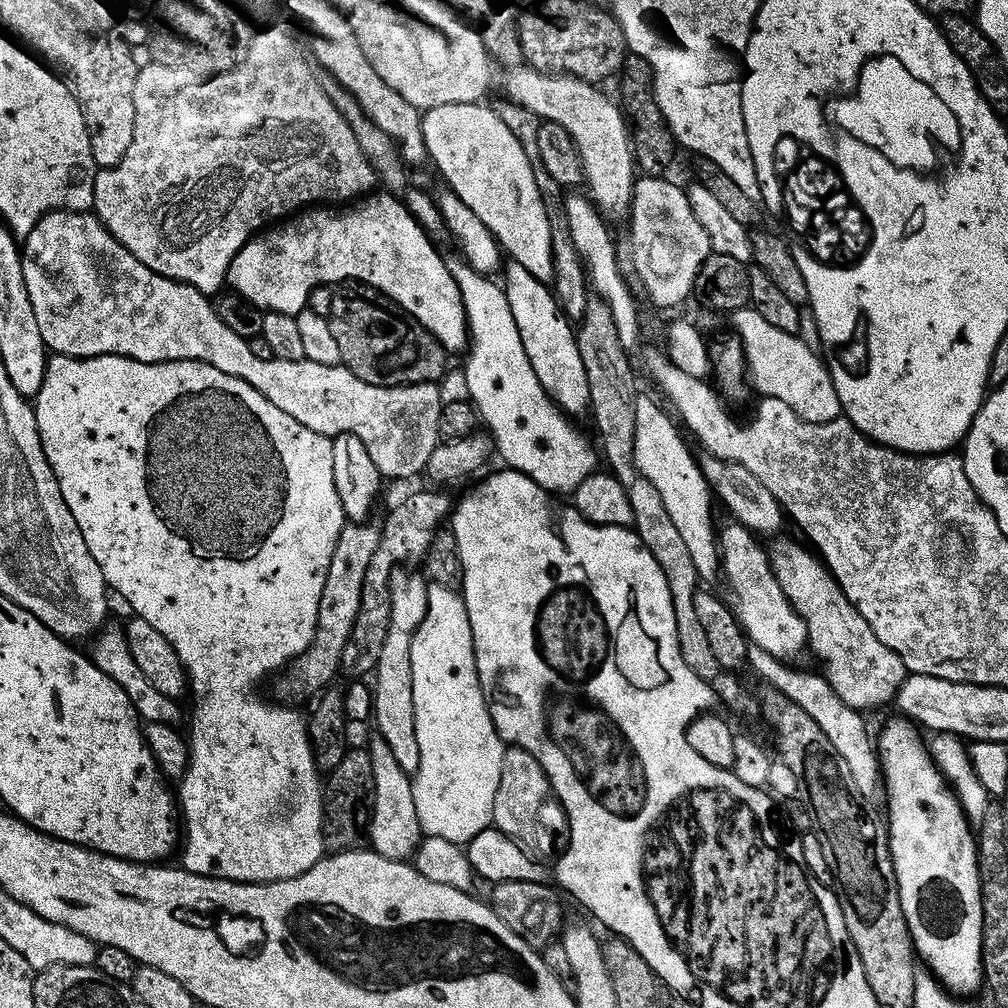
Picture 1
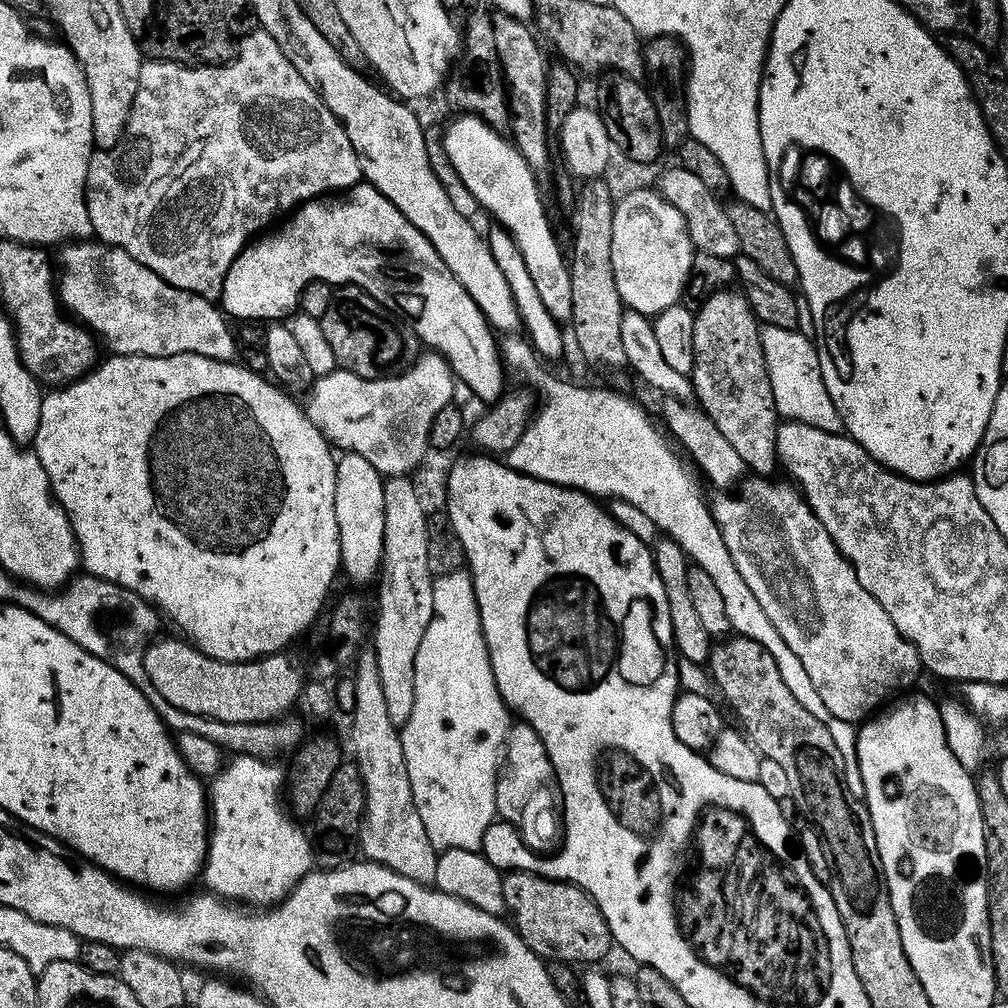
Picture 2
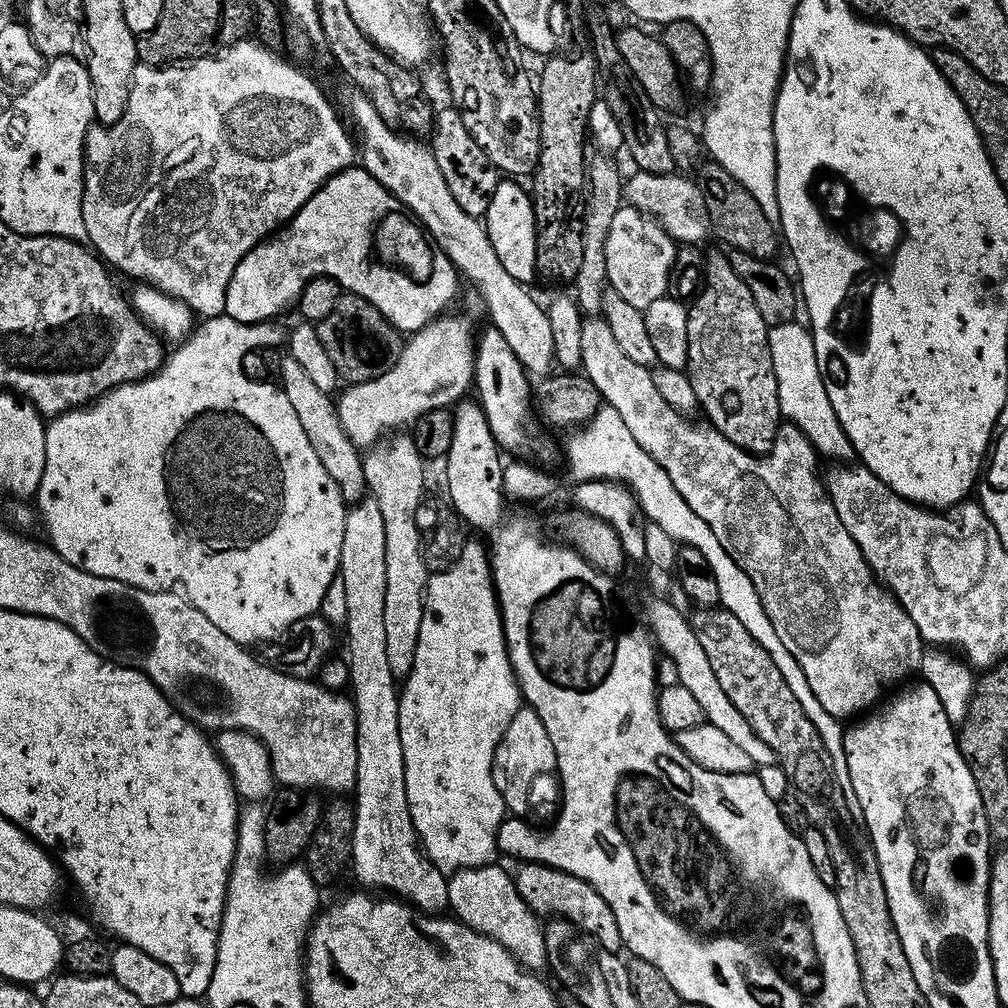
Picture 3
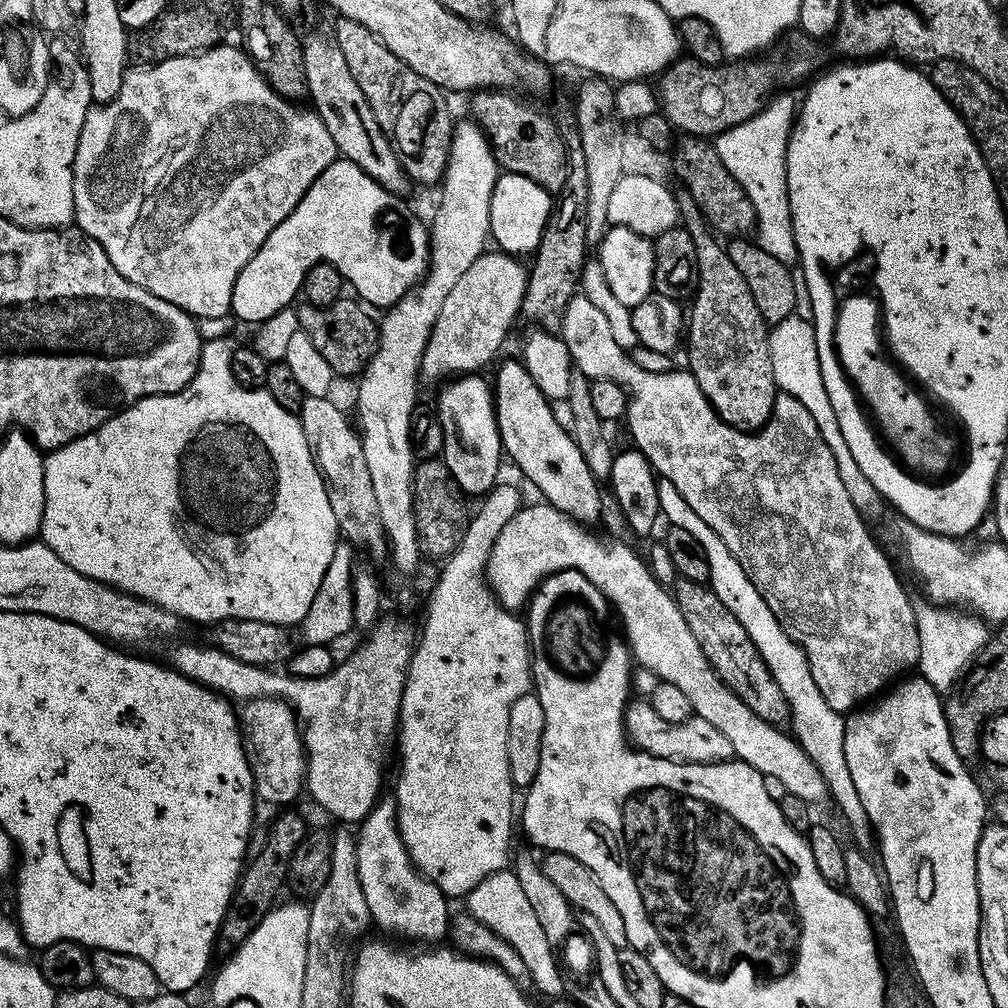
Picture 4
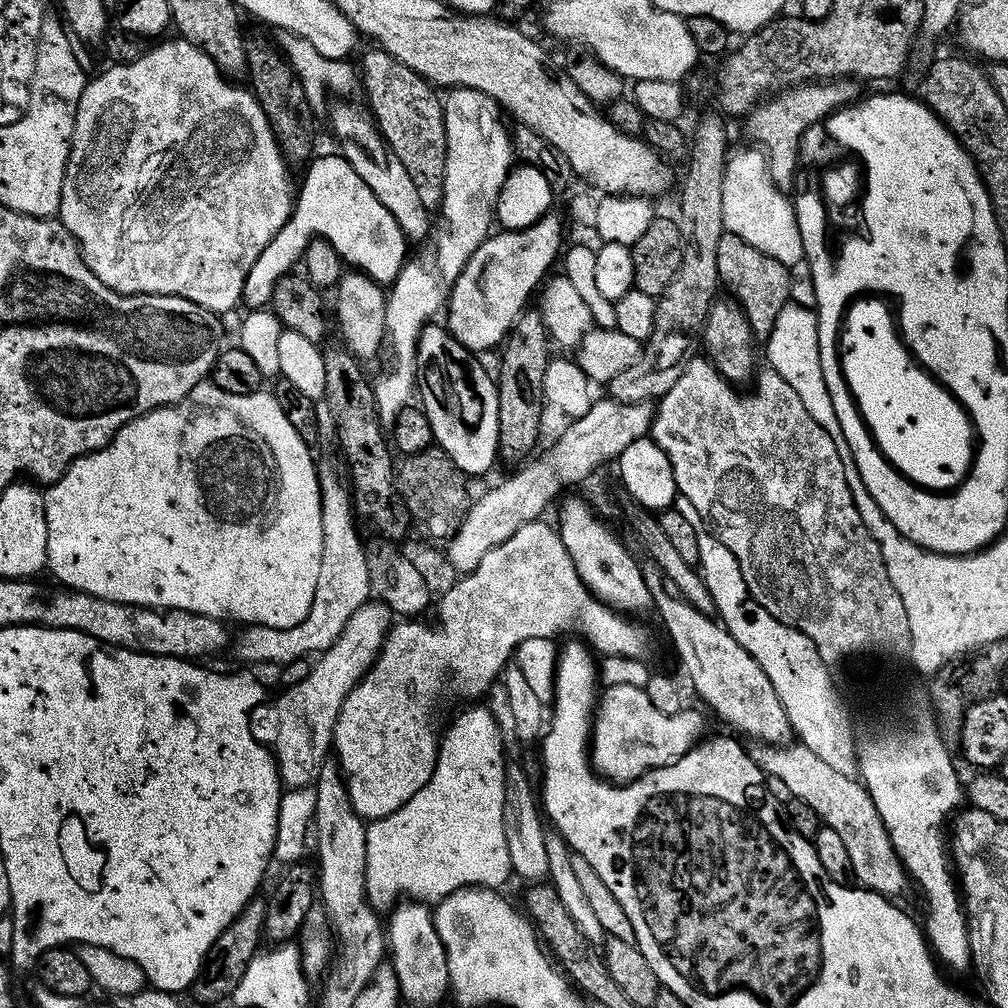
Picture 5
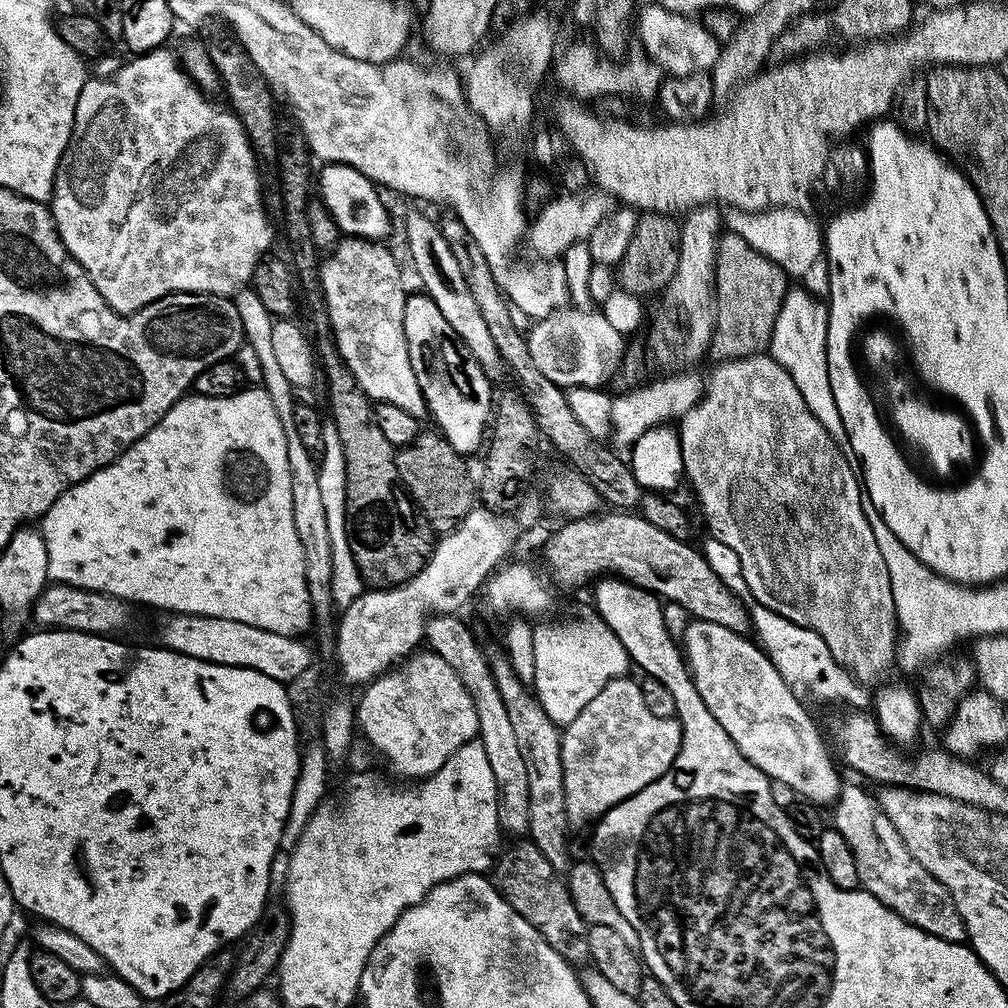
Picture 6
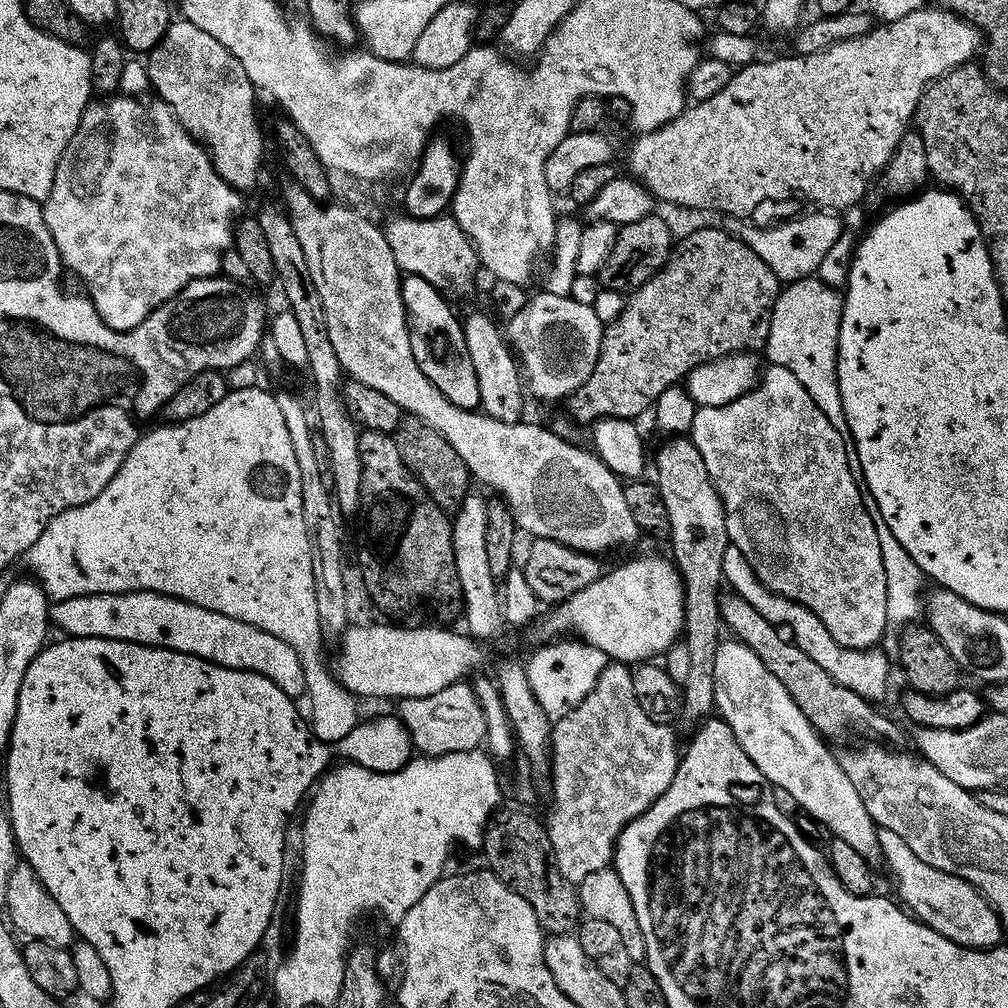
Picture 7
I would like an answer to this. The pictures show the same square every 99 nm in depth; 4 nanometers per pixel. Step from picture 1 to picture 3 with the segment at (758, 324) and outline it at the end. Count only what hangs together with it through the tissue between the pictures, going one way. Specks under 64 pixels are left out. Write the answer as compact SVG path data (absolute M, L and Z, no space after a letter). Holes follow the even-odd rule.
M794 323L773 324L769 327L768 336L773 370L777 376L781 417L787 423L798 426L821 457L829 456L832 462L851 461L848 459L854 456L852 443L846 430L842 430L842 422L838 422L838 414L834 414L834 406L830 406L830 397L818 370L811 331Z

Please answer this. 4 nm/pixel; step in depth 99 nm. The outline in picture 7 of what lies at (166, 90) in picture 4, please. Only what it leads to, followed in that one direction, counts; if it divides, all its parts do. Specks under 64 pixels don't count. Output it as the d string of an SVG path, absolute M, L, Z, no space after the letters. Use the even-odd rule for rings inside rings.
M109 95L101 99L104 100L101 104L92 102L85 108L84 118L78 130L72 135L70 142L58 158L52 189L48 199L43 201L42 207L44 221L52 235L54 246L57 247L61 265L67 271L69 268L84 283L83 291L92 301L101 322L113 328L115 332L128 332L134 326L141 324L154 308L159 304L165 304L173 294L182 291L192 280L201 280L220 272L220 253L231 245L233 229L230 225L233 223L232 215L240 208L241 193L216 173L216 167L212 165L212 159L205 152L204 145L198 143L190 133L185 132L175 119L156 120L152 124L147 110L134 97L120 95Z

